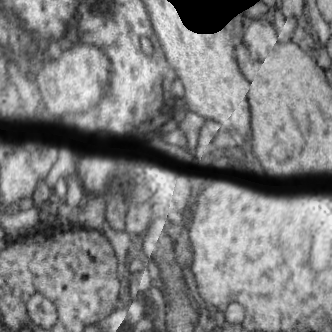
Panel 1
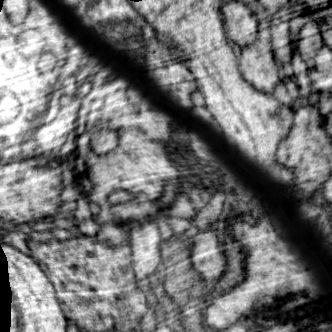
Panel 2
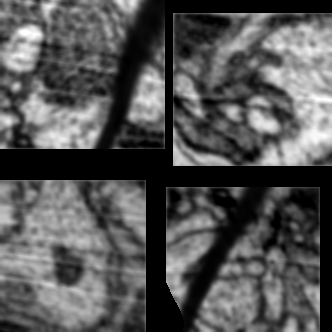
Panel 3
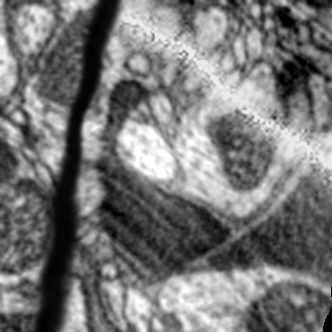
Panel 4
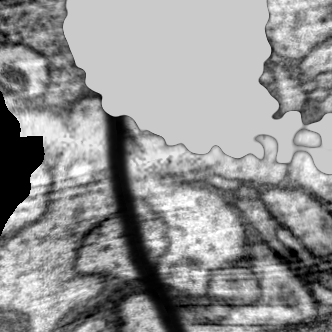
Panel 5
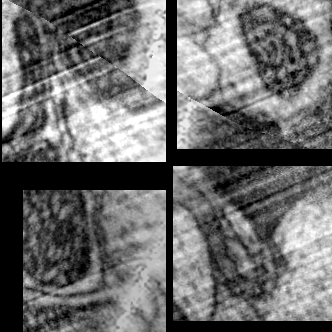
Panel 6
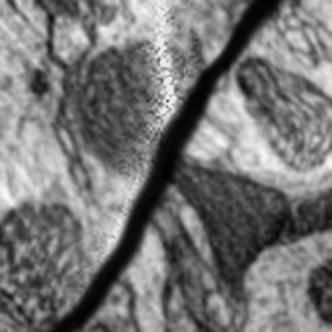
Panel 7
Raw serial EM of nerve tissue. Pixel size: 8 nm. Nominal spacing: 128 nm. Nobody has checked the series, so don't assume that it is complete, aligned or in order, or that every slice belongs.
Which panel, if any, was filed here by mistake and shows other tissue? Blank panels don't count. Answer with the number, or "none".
5

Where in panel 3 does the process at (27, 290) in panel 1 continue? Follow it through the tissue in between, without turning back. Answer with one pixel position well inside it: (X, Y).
(235, 305)

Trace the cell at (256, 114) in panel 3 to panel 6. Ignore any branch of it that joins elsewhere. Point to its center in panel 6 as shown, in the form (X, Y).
(244, 227)

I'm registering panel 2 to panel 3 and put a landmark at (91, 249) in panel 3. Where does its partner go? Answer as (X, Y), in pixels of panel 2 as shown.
(308, 200)

